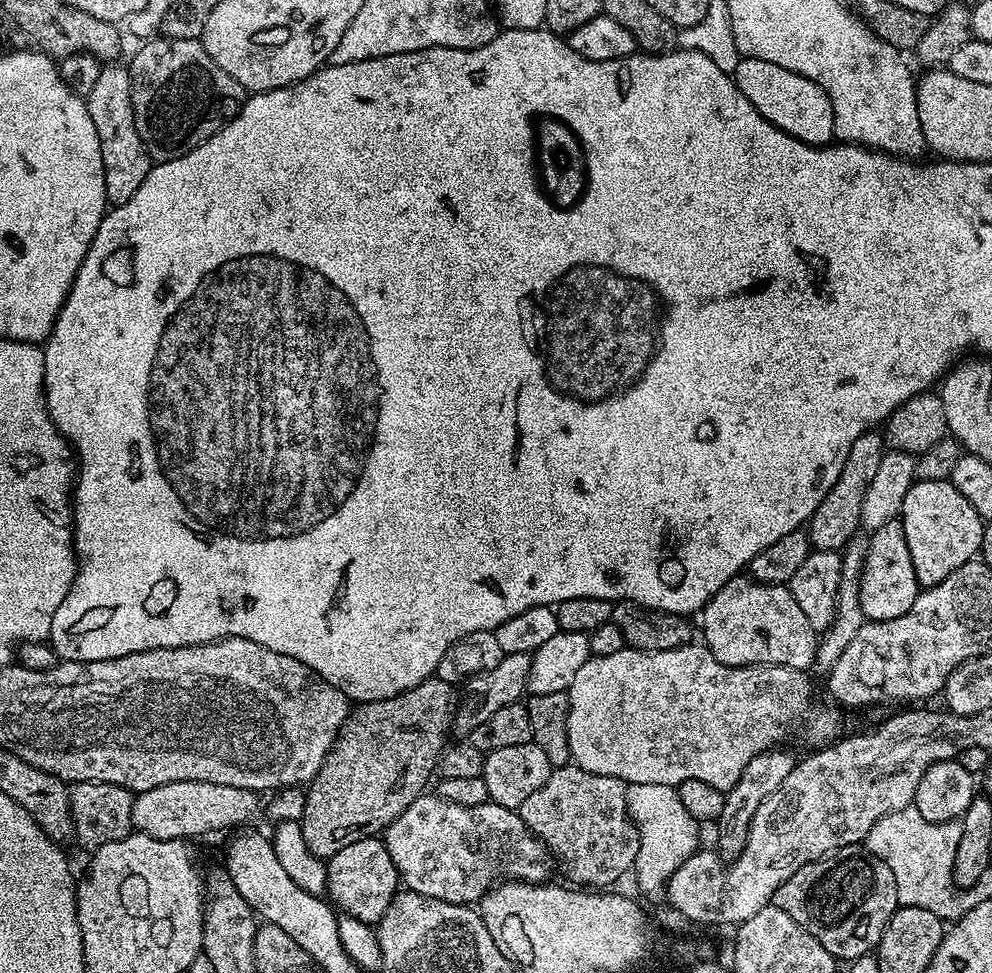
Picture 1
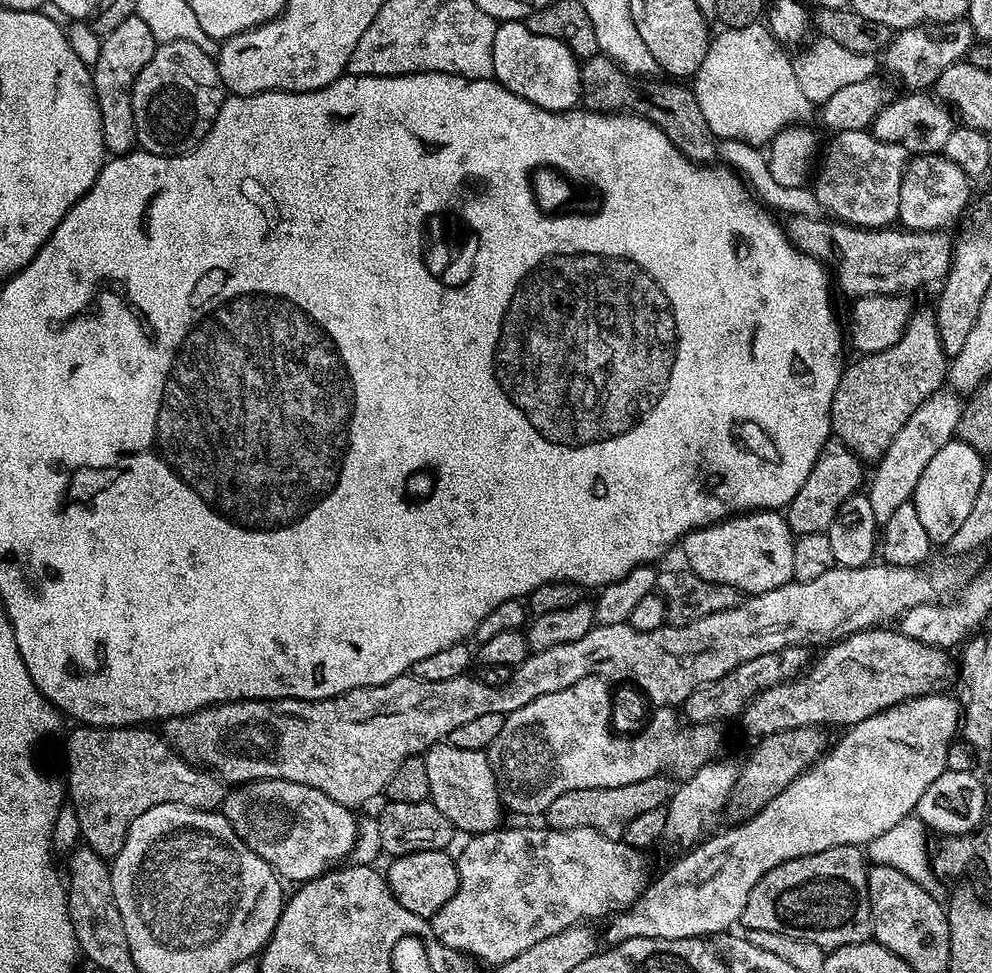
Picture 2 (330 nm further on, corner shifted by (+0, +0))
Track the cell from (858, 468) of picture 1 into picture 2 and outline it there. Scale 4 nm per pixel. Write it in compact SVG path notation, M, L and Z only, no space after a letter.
M917 307L912 313L906 330L890 350L875 352L869 356L861 355L841 371L840 381L834 390L832 399L832 431L835 439L843 444L865 462L879 461L885 450L894 442L894 434L906 426L910 414L922 406L935 392L945 387L948 378L950 357L944 352L942 338L936 325L936 314L931 307Z

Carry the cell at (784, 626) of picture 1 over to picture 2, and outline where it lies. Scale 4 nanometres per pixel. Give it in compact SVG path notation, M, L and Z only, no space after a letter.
M753 510L729 516L708 524L704 528L693 528L682 541L687 571L708 582L734 586L745 594L774 590L783 584L792 583L794 574L794 534L788 525L788 517L780 510Z

